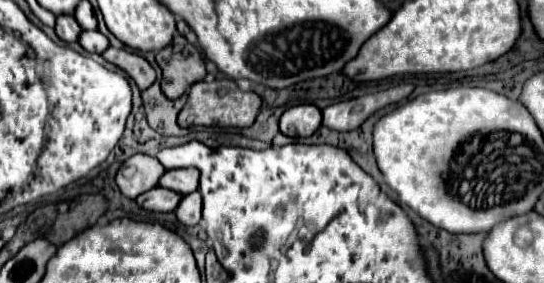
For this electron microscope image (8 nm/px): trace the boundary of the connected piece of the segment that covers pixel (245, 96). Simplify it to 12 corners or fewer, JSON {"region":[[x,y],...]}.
{"region":[[234,80],[196,82],[182,128],[252,126],[260,96]]}

